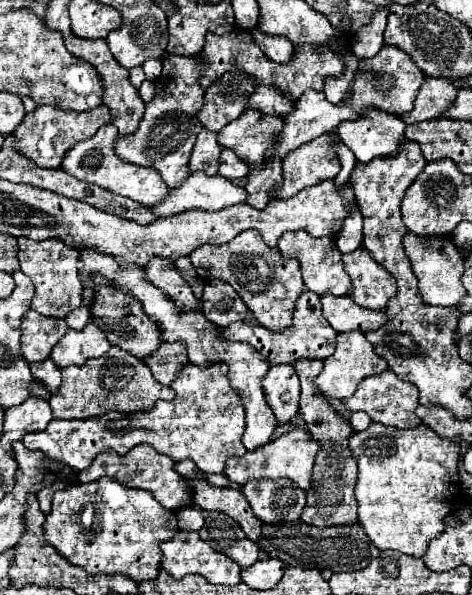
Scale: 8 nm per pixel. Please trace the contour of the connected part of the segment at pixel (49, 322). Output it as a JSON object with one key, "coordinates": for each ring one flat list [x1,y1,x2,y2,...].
{"coordinates":[[28,311,22,319,22,355,28,363,44,361,52,347,62,339,62,335,68,331,68,325,64,319,52,319,44,317,36,311]]}

